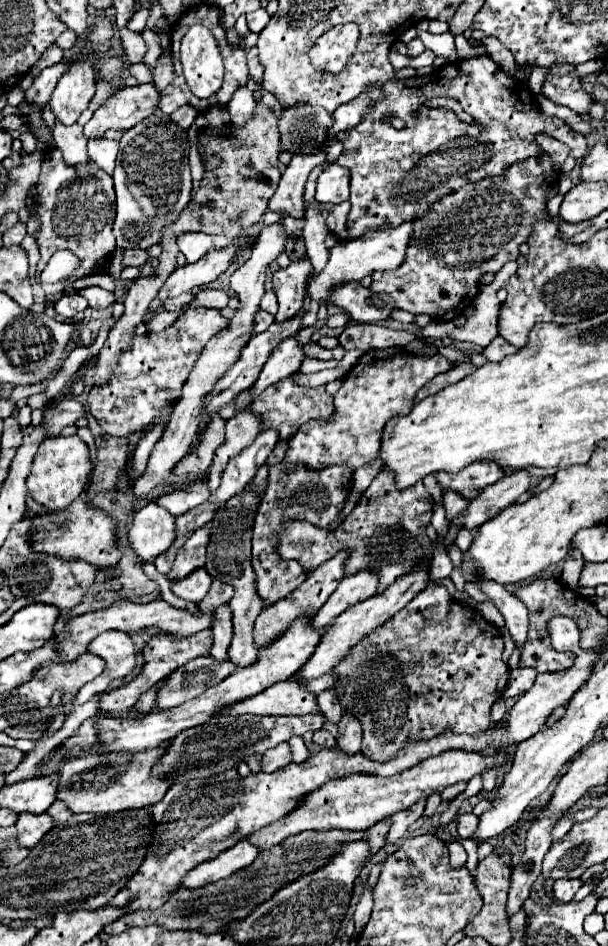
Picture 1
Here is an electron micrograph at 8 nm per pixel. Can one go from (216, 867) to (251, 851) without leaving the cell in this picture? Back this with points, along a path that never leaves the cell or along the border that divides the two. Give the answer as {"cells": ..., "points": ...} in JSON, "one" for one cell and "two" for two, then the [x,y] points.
{"cells":"one","points":[[233,863]]}

